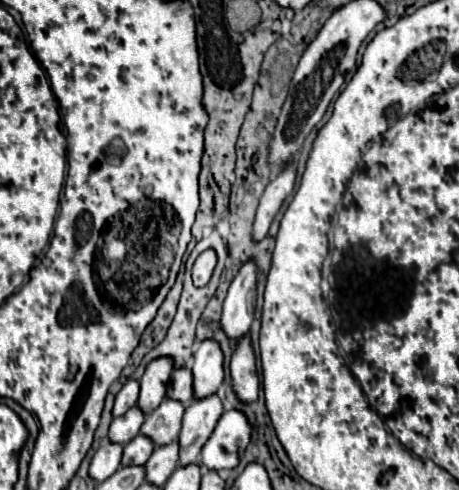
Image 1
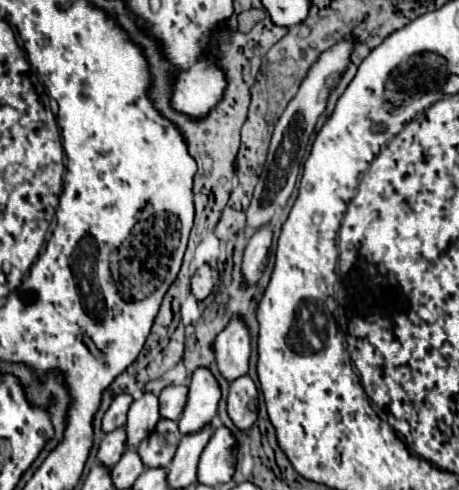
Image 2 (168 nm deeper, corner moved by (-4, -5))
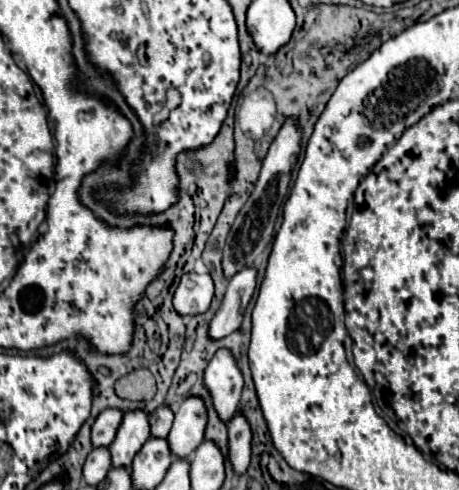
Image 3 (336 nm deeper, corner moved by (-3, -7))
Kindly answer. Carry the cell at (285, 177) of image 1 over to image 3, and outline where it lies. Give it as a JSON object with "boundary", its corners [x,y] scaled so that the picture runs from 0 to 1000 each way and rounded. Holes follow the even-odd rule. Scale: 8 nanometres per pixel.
{"boundary":[[[560,543],[525,547],[525,555],[516,555],[516,563],[499,571],[486,624],[455,665],[460,690],[486,690],[525,665],[529,637],[556,596],[556,580],[560,580],[556,571],[560,571]]]}

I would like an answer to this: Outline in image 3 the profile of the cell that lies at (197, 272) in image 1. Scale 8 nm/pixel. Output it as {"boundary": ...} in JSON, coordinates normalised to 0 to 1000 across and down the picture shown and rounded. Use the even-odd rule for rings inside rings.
{"boundary":[[[412,555],[412,559],[399,559],[399,567],[390,576],[390,588],[377,604],[377,624],[394,645],[434,641],[455,629],[460,608],[464,608],[460,563]]]}

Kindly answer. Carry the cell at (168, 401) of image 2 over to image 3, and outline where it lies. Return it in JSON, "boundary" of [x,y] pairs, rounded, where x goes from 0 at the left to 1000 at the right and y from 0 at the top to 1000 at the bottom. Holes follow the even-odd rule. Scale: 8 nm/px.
{"boundary":[[[355,824],[351,833],[342,833],[342,841],[333,841],[333,849],[325,849],[325,861],[329,861],[329,886],[359,894],[373,878],[373,861],[377,861],[373,829]]]}

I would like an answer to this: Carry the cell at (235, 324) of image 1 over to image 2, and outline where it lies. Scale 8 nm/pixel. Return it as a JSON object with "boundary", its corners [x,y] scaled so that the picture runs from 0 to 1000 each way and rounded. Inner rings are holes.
{"boundary":[[[510,649],[510,657],[501,657],[501,665],[484,673],[484,682],[475,682],[466,698],[466,722],[475,759],[497,780],[510,780],[540,759],[545,686],[536,661],[523,649]]]}

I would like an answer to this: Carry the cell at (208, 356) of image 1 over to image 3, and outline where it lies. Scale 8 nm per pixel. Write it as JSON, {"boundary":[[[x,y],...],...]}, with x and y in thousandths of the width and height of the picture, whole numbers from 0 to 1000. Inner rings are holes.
{"boundary":[[[412,808],[407,816],[394,820],[390,837],[381,841],[377,873],[364,890],[377,931],[412,935],[447,898],[447,873],[451,873],[447,820],[434,808]]]}

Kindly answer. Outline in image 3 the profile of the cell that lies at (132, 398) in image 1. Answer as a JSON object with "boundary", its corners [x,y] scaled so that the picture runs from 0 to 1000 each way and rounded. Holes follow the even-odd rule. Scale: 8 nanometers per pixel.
{"boundary":[[[233,833],[229,841],[220,841],[198,873],[203,910],[237,910],[255,886],[264,857],[268,841],[255,841],[255,833]]]}

